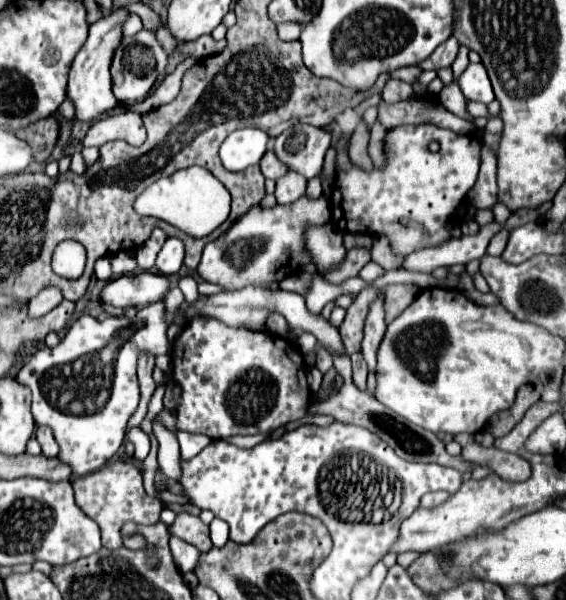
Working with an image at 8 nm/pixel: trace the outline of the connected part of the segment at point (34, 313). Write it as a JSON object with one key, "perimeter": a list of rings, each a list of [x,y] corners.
{"perimeter":[[[55,287],[43,289],[35,299],[29,301],[29,317],[43,317],[47,315],[55,305],[59,305],[63,301],[61,291]]]}

